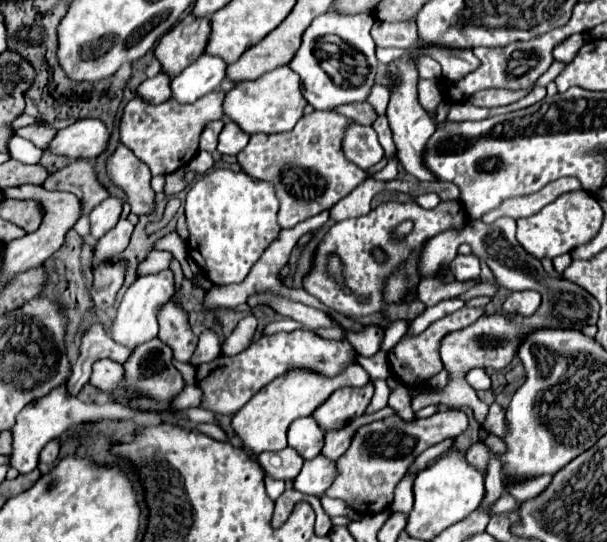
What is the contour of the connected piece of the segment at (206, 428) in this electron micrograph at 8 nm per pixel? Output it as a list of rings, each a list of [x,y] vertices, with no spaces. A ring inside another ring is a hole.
[[[199,424],[197,430],[203,432],[203,434],[207,434],[207,436],[211,436],[211,438],[215,438],[215,440],[227,440],[225,434],[223,434],[223,430],[217,424]]]

